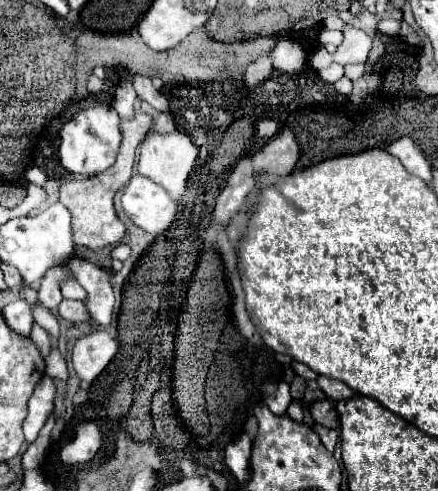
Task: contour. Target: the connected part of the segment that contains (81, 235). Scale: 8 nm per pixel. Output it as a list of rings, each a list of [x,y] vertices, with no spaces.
[[[137,108],[137,114],[135,114],[133,120],[121,120],[123,142],[121,142],[121,150],[119,150],[119,156],[117,156],[115,164],[109,170],[105,170],[97,176],[91,176],[91,178],[85,178],[85,180],[71,180],[71,182],[65,182],[61,186],[61,202],[69,208],[69,212],[73,216],[71,230],[73,230],[73,238],[77,240],[77,246],[97,250],[97,248],[105,248],[109,244],[117,244],[119,240],[123,240],[127,228],[115,214],[113,196],[121,186],[125,186],[129,182],[133,162],[135,162],[135,148],[143,140],[143,136],[151,128],[151,124],[153,124],[153,118],[143,114]]]

